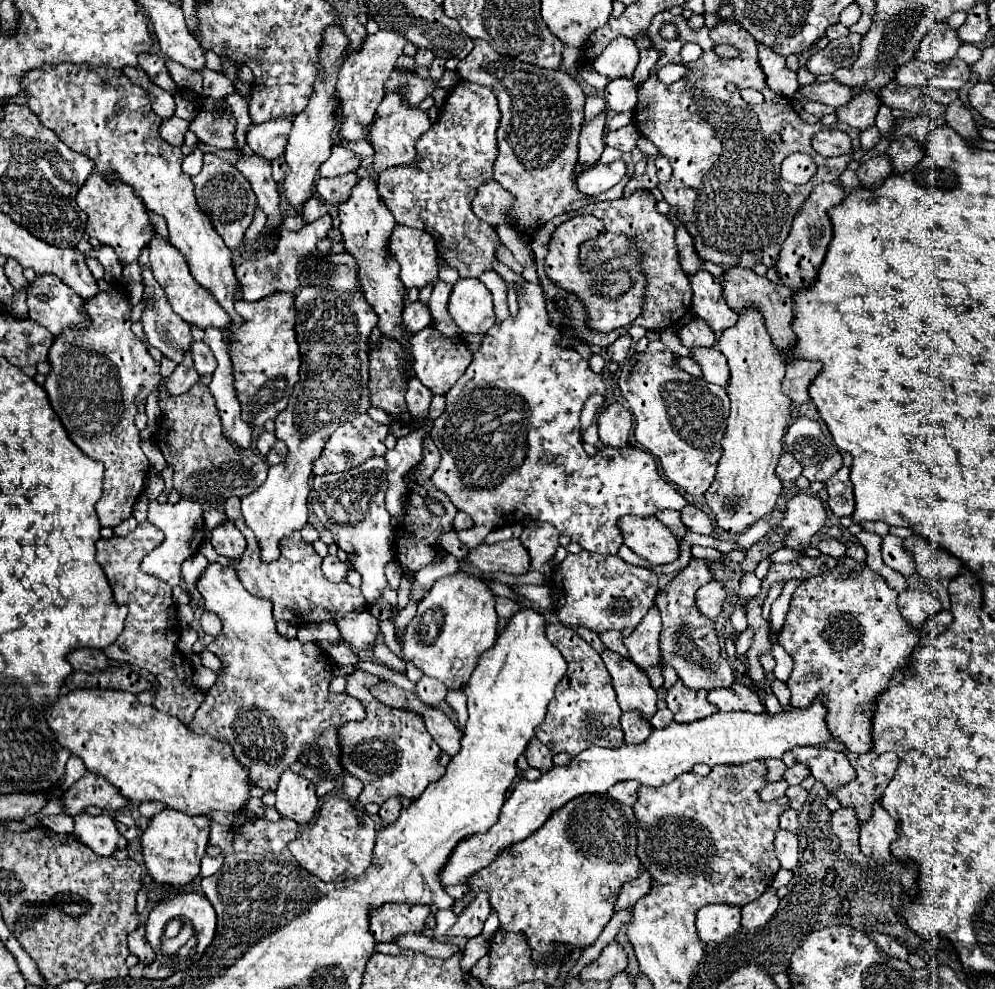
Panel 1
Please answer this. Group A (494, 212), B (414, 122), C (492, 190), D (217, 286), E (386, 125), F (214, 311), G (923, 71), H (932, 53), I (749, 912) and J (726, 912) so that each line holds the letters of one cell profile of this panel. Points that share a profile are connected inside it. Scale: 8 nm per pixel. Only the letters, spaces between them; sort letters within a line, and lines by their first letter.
A C
B E
D
F
G
H
I
J

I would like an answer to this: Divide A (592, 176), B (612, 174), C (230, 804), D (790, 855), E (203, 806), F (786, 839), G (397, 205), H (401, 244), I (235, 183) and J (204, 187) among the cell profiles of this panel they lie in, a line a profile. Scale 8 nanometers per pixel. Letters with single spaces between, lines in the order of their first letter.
A B
C E
D F
G
H
I J

